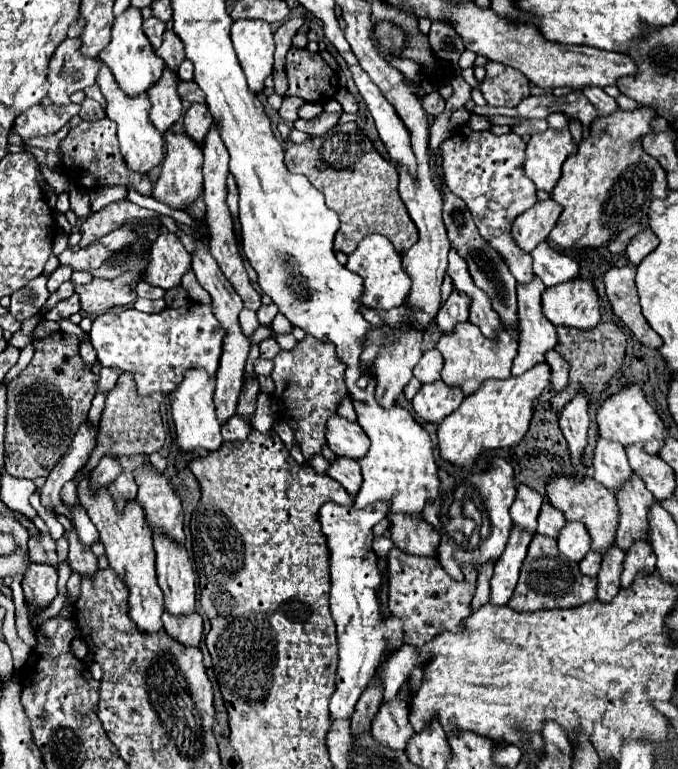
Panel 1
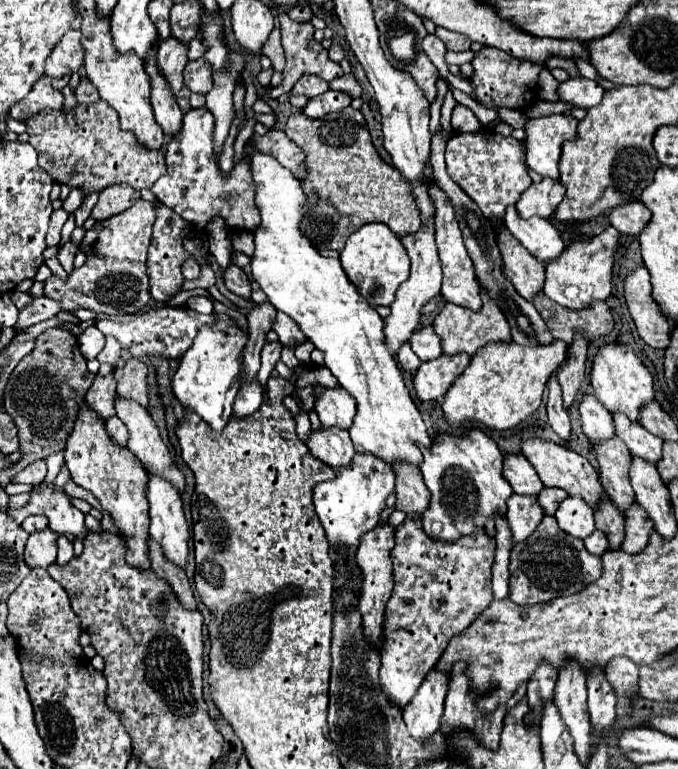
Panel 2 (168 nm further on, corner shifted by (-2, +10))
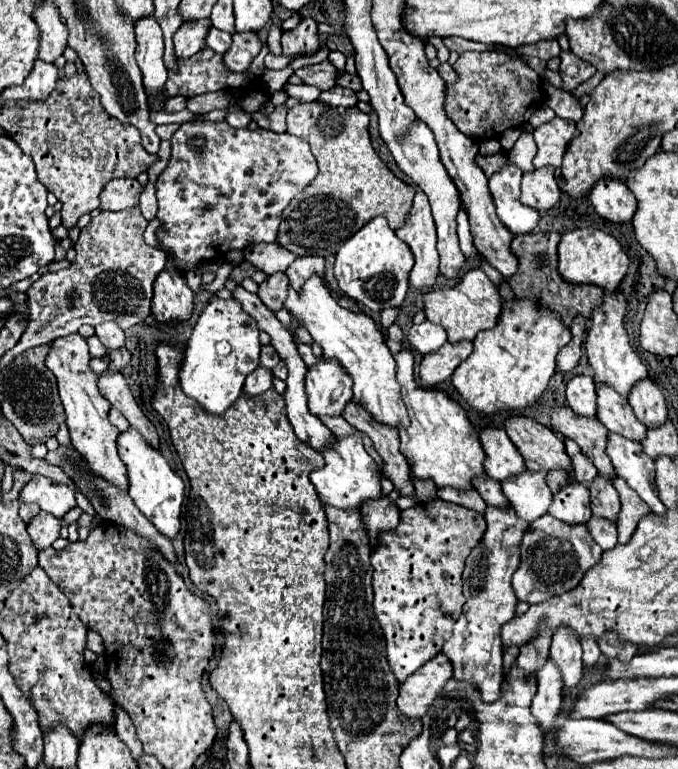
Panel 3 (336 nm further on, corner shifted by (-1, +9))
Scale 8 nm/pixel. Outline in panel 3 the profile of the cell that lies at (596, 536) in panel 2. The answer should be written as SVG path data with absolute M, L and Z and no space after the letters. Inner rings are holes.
M591 516L587 522L587 528L603 550L611 550L617 544L617 522L615 520Z

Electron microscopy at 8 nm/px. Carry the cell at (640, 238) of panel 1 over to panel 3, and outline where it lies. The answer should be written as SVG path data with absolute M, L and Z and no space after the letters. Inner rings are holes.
M601 178L587 194L595 212L609 222L629 222L637 210L637 200L621 180Z

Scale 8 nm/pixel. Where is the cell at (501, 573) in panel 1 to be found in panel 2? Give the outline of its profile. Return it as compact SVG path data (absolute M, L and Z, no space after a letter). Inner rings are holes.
M512 495L508 499L508 527L512 531L512 543L520 543L528 539L538 523L542 521L544 513L540 505L536 503L536 497L522 497L522 495Z

